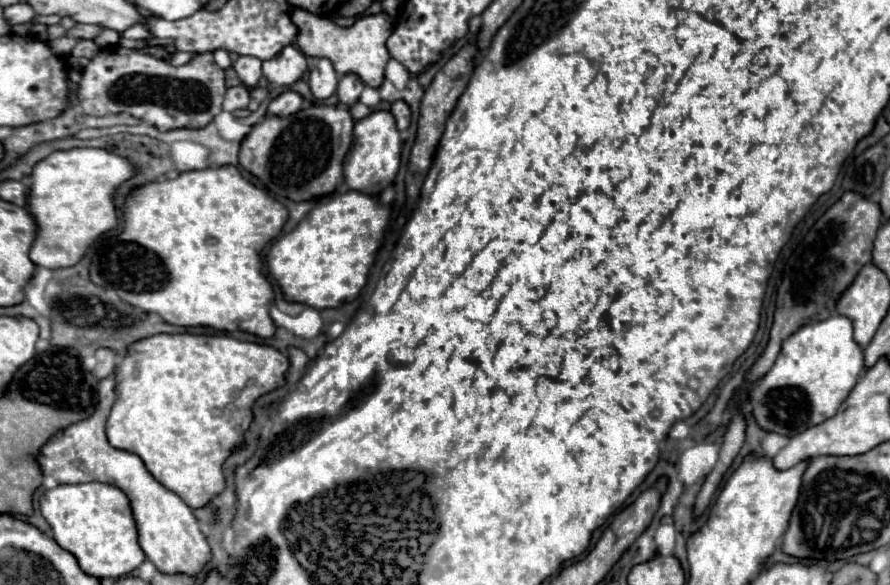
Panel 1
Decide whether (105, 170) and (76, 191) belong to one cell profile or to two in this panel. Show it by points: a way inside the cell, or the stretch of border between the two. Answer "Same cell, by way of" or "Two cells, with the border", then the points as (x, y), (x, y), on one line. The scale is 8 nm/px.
Same cell, by way of (89, 180)

